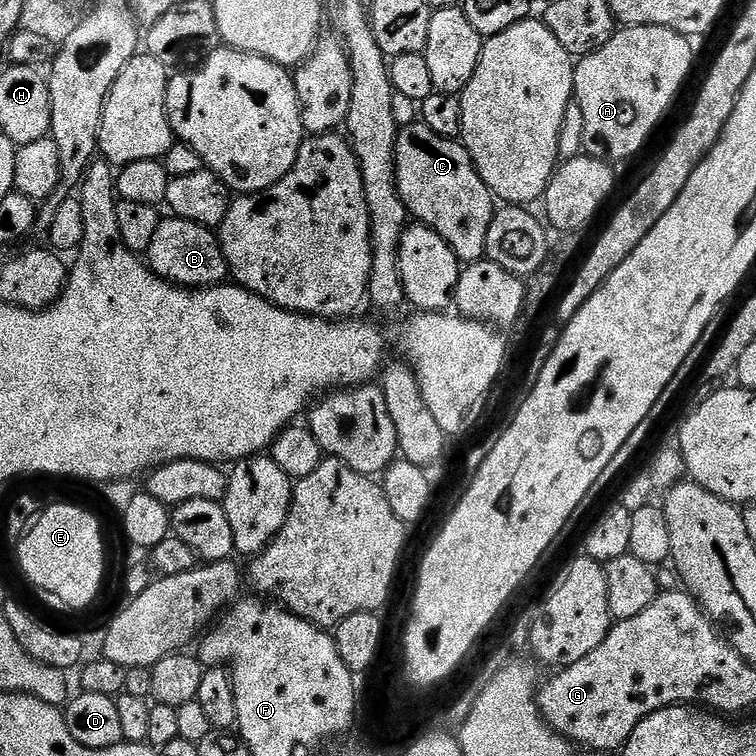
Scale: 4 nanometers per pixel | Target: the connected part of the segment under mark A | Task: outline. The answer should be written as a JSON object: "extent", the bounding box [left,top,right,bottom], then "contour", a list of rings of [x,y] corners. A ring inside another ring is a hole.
{"extent":[574,24,692,160],"contour":[[[633,24],[631,26],[621,27],[612,37],[610,42],[606,42],[606,46],[602,46],[598,50],[594,50],[588,56],[579,57],[574,64],[574,103],[582,106],[583,133],[582,142],[584,143],[583,151],[589,156],[597,158],[603,157],[604,151],[608,151],[613,156],[611,159],[628,160],[631,156],[636,156],[644,148],[644,143],[652,136],[652,131],[660,124],[660,119],[668,112],[668,107],[676,100],[676,95],[680,92],[680,87],[684,84],[684,79],[692,72],[692,48],[689,37],[678,34],[669,28],[662,26],[650,26],[649,24]]]}

